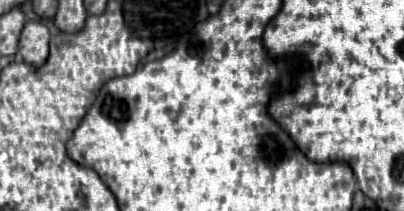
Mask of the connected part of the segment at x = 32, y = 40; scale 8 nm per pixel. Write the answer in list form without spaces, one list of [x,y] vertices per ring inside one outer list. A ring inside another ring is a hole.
[[[28,20],[20,36],[20,54],[24,62],[32,66],[42,66],[48,58],[48,40],[50,40],[48,28],[38,20]]]

